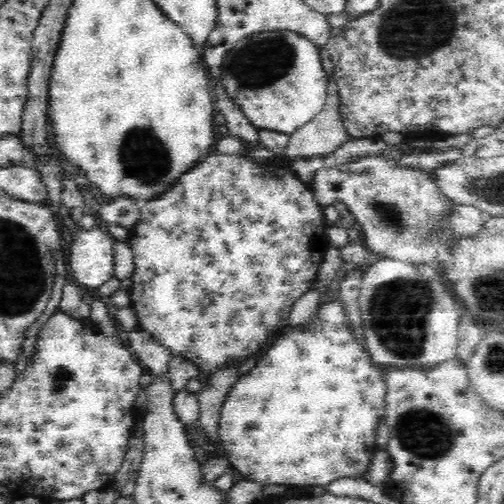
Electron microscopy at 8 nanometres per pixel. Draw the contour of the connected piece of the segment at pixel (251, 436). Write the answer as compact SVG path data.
M339 301L320 306L318 320L310 324L306 330L295 330L287 326L286 330L276 338L268 354L257 362L256 366L245 376L242 377L232 388L230 394L226 396L222 415L220 418L220 441L224 452L228 454L229 464L233 469L242 474L246 481L258 483L263 486L284 486L286 488L312 488L315 486L328 487L334 480L342 476L363 477L370 466L372 456L378 451L375 442L375 429L380 418L385 418L386 407L386 387L383 379L383 369L381 366L372 363L371 355L366 350L362 350L359 342L356 342L355 335L349 326L348 319L344 314L343 306Z

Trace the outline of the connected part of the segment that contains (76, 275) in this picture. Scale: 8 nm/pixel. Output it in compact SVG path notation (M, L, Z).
M77 228L67 247L68 276L86 288L98 288L115 275L115 239L98 228Z

